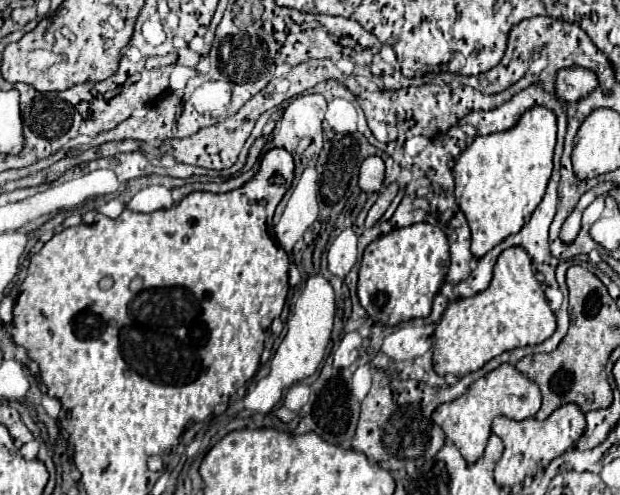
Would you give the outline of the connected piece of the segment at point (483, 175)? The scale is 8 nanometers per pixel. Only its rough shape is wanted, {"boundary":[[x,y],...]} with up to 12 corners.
{"boundary":[[538,106],[478,136],[454,196],[482,258],[518,234],[552,174],[556,116]]}

